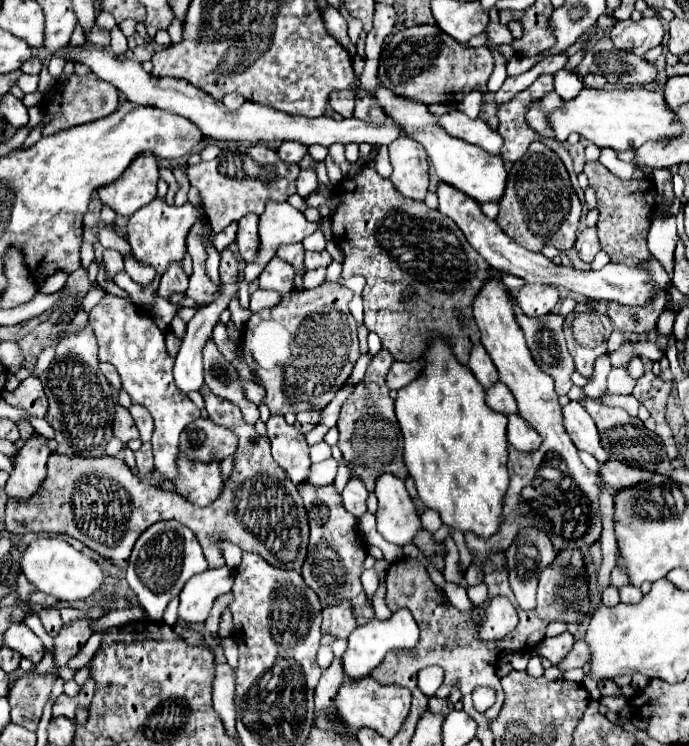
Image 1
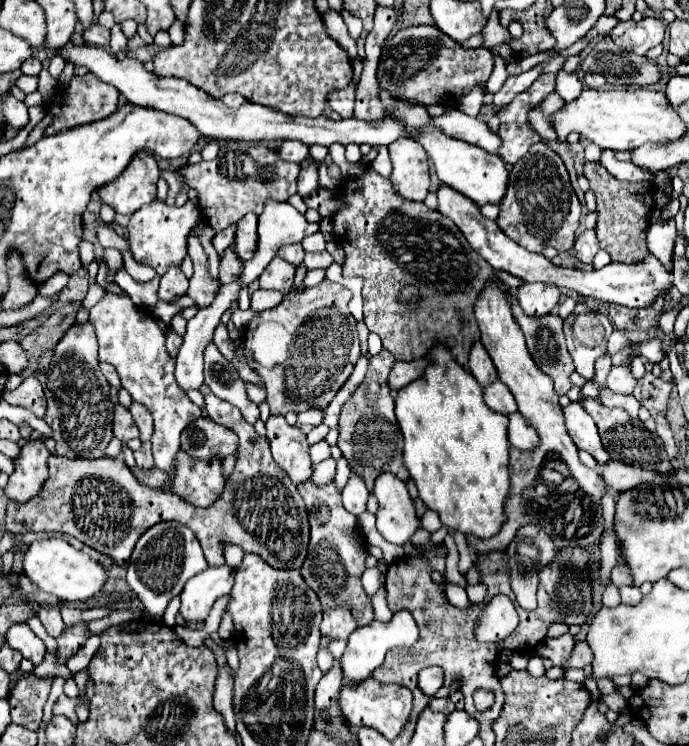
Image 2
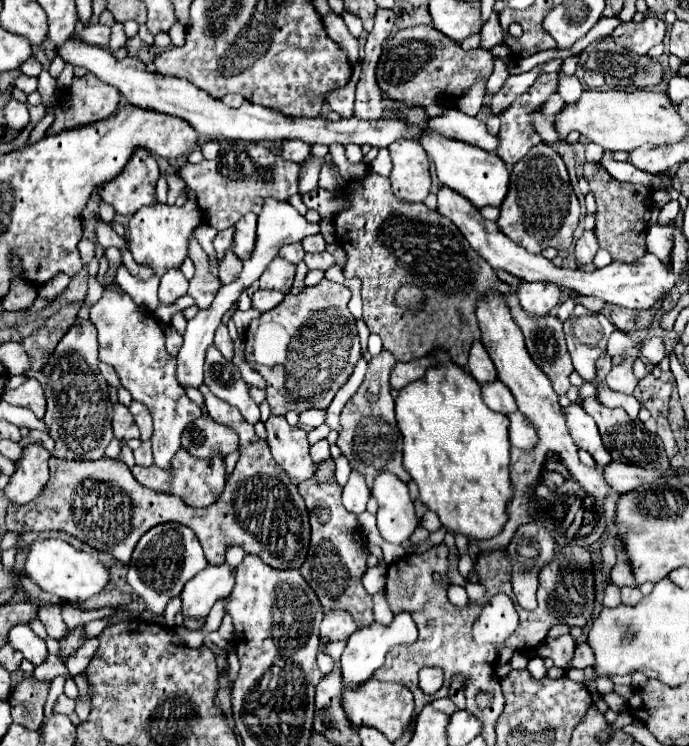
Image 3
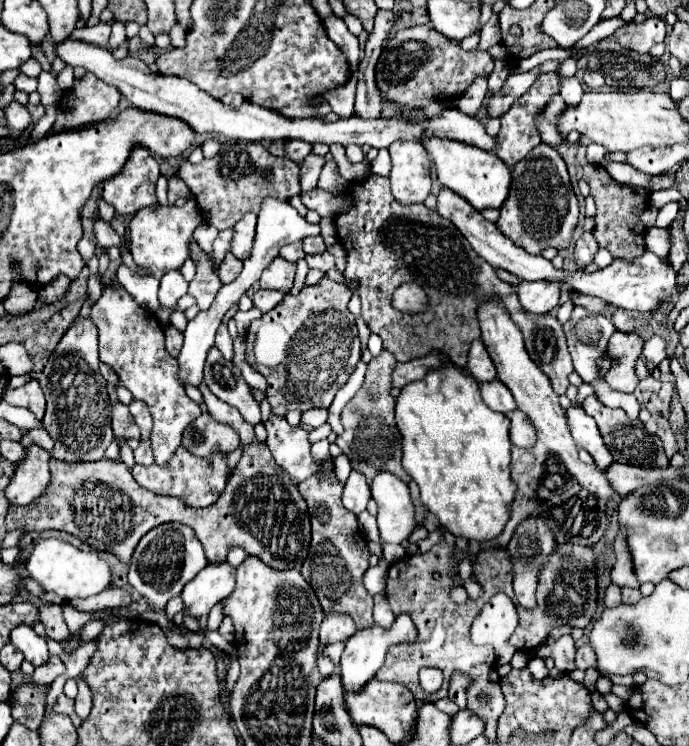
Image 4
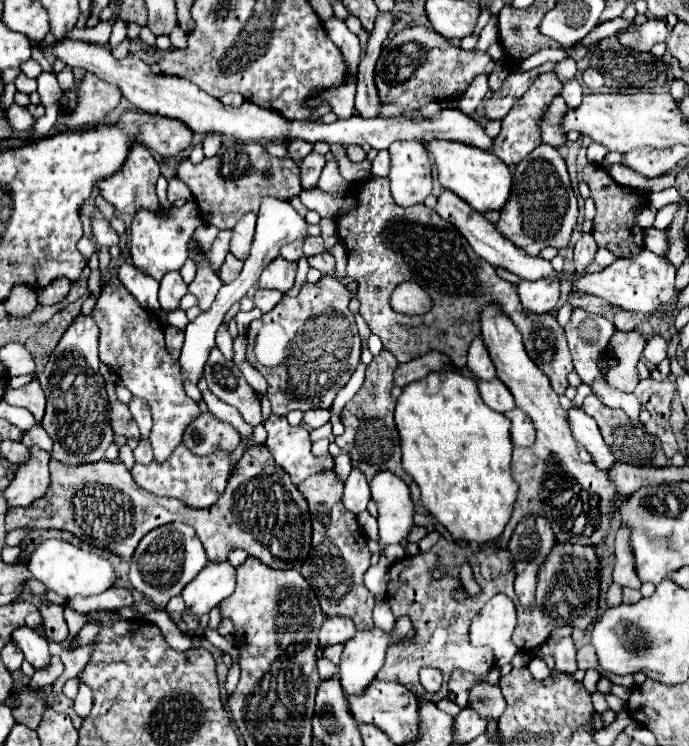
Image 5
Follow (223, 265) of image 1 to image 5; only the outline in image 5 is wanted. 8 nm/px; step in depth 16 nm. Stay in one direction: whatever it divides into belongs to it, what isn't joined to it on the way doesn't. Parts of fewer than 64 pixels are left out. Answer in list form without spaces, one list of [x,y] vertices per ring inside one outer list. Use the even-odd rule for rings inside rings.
[[[228,254],[226,256],[226,260],[224,260],[224,264],[222,264],[222,268],[220,268],[220,280],[224,282],[224,284],[228,284],[228,282],[232,282],[232,280],[236,280],[236,276],[242,272],[242,260],[236,260],[236,256],[232,256],[232,254]]]

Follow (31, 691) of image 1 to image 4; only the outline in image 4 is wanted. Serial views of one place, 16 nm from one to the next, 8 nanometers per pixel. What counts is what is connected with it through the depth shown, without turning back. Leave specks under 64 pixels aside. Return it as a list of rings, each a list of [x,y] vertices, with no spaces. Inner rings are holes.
[[[34,680],[22,682],[12,692],[12,718],[18,724],[24,724],[30,730],[40,726],[44,718],[44,704],[46,704],[48,684],[36,684]]]

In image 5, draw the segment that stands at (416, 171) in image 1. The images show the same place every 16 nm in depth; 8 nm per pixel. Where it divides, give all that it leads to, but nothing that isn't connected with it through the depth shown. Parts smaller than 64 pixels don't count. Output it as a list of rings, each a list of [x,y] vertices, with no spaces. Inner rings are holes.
[[[394,142],[390,148],[392,196],[400,206],[412,206],[426,200],[432,192],[430,158],[420,142]]]

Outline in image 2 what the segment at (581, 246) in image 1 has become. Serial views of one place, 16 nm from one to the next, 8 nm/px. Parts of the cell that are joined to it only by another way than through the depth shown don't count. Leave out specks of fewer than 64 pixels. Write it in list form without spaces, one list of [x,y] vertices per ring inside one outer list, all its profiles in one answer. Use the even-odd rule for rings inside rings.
[[[596,228],[584,230],[584,232],[578,236],[574,248],[576,248],[576,254],[578,254],[578,258],[580,258],[582,262],[592,262],[594,256],[596,256],[596,252],[600,250],[598,240],[596,240]]]

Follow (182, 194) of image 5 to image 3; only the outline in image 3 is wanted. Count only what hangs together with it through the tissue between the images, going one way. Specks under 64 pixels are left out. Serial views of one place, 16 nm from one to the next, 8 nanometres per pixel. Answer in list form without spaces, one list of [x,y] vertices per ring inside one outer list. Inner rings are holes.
[[[164,173],[162,176],[168,183],[167,204],[174,205],[179,195],[187,194],[186,184],[176,174]]]

